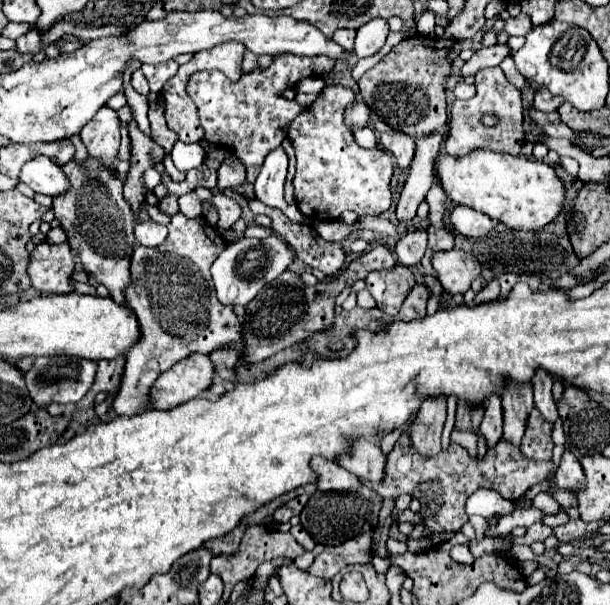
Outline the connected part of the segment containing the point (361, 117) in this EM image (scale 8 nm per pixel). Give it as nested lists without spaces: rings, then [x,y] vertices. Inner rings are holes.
[[[353,103],[345,111],[345,123],[351,127],[351,131],[359,131],[369,125],[369,107],[365,103]]]

